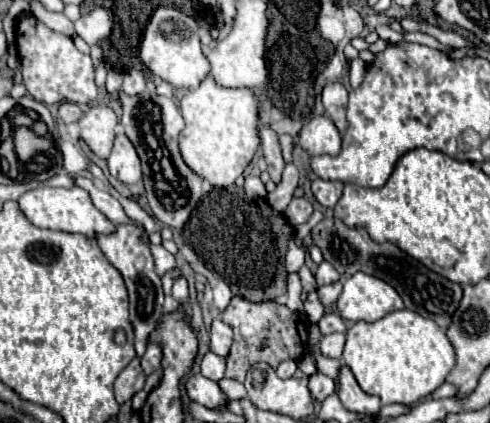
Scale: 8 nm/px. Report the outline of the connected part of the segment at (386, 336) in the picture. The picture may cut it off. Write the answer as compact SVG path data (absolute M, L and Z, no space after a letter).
M412 310L390 312L372 324L356 322L346 332L342 360L366 394L380 396L382 404L398 402L408 406L430 396L440 384L444 384L456 362L446 332L434 320L422 318Z

